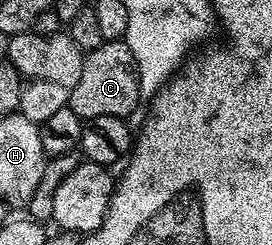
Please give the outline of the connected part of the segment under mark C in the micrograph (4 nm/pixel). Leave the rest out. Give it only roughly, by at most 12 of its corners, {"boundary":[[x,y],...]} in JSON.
{"boundary":[[123,40],[85,56],[68,106],[83,121],[130,117],[138,70]]}

